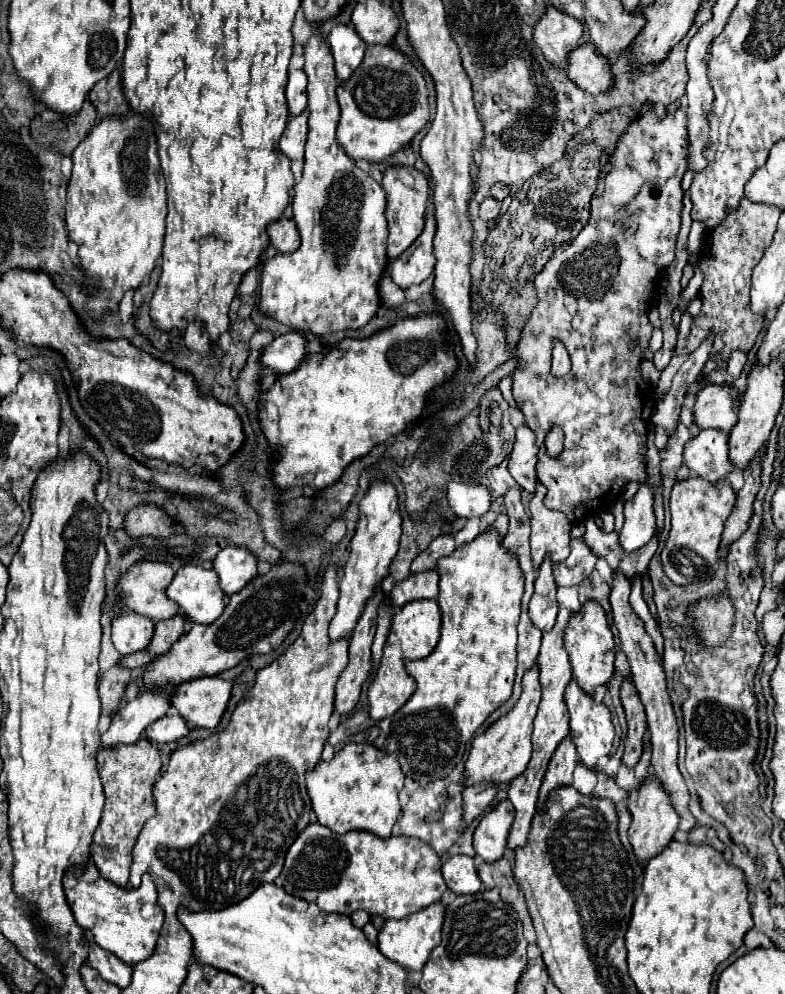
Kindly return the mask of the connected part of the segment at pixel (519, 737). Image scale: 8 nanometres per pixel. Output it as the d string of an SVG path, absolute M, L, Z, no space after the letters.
M535 663L523 675L523 693L517 705L507 715L497 719L485 733L475 737L469 759L465 763L467 785L481 783L481 779L493 783L507 783L525 771L531 759L531 733L533 733L533 721L539 709L539 701L541 701L541 683L539 683L539 665Z

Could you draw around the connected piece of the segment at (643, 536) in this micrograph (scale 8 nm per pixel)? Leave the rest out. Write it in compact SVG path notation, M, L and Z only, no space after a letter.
M651 481L641 483L633 499L625 503L625 525L619 533L619 543L625 551L641 549L657 533L653 503L655 503L655 487Z

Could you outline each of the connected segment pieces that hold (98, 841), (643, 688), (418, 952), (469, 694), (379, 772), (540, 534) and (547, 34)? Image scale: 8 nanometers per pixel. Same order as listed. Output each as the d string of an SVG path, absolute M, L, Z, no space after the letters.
M141 739L135 745L119 745L113 749L101 749L97 755L99 777L105 789L105 807L101 823L93 835L91 861L95 861L101 877L119 887L127 887L131 871L131 851L137 843L137 835L145 821L157 813L153 801L153 785L161 775L159 751Z
M615 571L613 573L613 585L611 585L611 607L613 607L613 619L615 619L615 627L619 631L619 641L621 641L621 651L627 655L629 665L631 665L631 673L633 673L633 681L635 687L639 691L639 697L645 705L645 713L647 713L647 725L649 725L649 735L651 735L651 743L653 743L653 757L651 757L651 767L655 771L655 775L661 779L661 783L665 785L667 793L671 795L673 807L677 809L677 813L681 815L681 825L679 829L683 833L691 831L695 825L693 815L687 809L689 803L689 791L687 785L679 773L677 767L677 739L679 739L679 727L675 721L675 713L673 713L673 705L671 705L671 697L667 691L667 677L665 677L665 669L661 663L661 657L649 637L649 633L643 627L643 621L633 613L631 605L629 605L629 579L621 573Z
M441 901L431 903L429 907L405 917L405 919L389 919L379 931L379 949L391 961L399 963L407 971L421 971L427 963L431 951L441 943L441 927L445 921L445 907Z
M487 529L471 543L457 547L453 555L437 563L439 579L439 607L443 613L441 639L431 655L417 661L407 661L405 671L417 681L417 691L393 715L391 735L385 753L395 753L407 777L413 777L421 787L447 777L463 759L467 741L485 723L485 719L509 701L515 679L515 643L517 625L521 617L521 597L525 591L525 577L513 555L505 551L497 533Z
M347 743L331 761L319 761L313 769L307 769L305 779L317 821L333 833L343 835L347 831L361 829L383 839L391 835L401 811L397 795L403 789L405 779L397 765L397 757L385 755L369 743Z
M537 481L537 491L529 503L531 511L531 555L535 569L541 565L545 555L551 555L553 563L565 561L569 555L569 539L571 539L571 523L561 511L547 509L543 499L547 489L541 481Z
M547 7L533 31L533 39L541 47L545 59L559 71L567 71L569 53L581 45L581 35L583 25L553 7Z

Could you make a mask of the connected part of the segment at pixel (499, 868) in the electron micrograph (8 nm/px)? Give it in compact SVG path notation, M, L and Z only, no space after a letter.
M501 859L501 861L495 861L495 863L481 863L479 869L477 869L485 889L493 889L493 887L499 887L501 891L501 897L509 903L513 903L517 897L519 897L519 887L513 879L513 873L511 873L511 863L509 859Z

